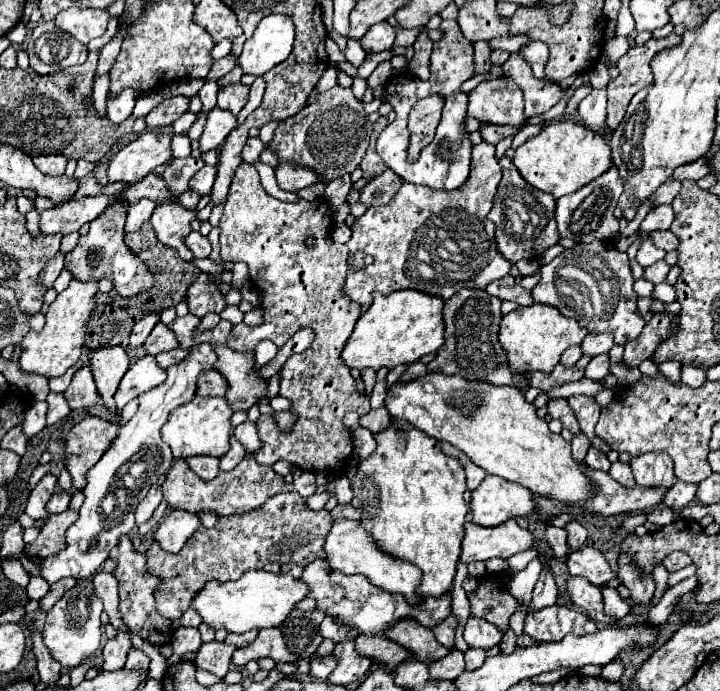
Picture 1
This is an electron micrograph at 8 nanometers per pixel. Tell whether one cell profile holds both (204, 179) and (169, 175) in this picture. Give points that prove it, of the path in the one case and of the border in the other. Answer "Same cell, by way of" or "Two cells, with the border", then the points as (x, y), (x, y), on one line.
Two cells, with the border (189, 189), (189, 182), (191, 181), (191, 178), (198, 171), (200, 171), (200, 169), (202, 169), (204, 165), (207, 165)

